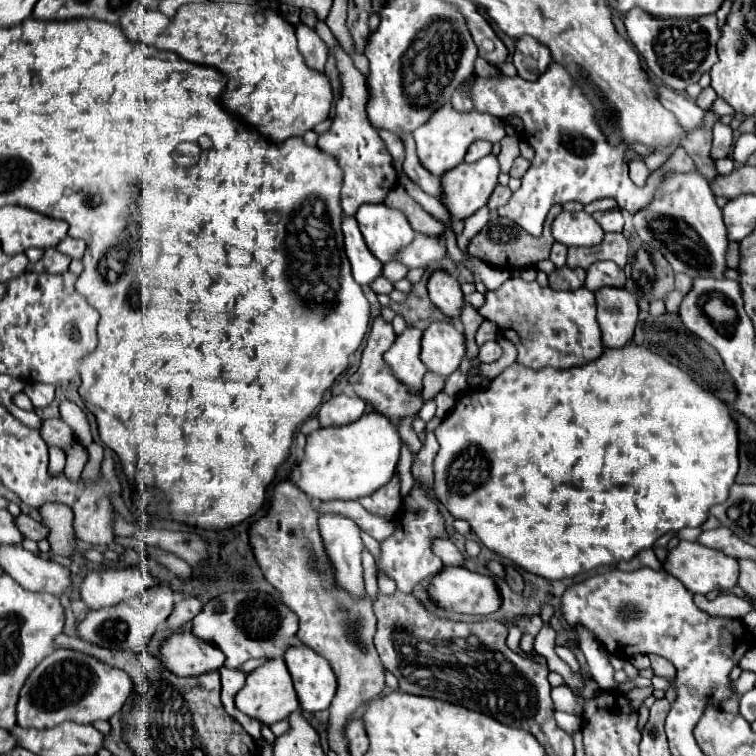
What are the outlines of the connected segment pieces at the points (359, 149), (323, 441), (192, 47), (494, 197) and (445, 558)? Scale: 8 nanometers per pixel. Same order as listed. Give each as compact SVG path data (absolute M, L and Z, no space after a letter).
M320 21L316 25L316 33L324 39L324 43L330 47L330 51L336 55L338 61L338 69L342 73L342 97L336 103L336 117L332 121L332 127L322 133L318 137L318 147L326 153L332 153L342 171L344 171L344 181L342 181L342 197L340 197L340 205L344 215L354 217L358 207L364 203L384 203L384 199L388 197L388 193L398 185L398 173L392 165L392 155L388 153L384 141L380 139L378 131L374 131L374 127L370 127L370 123L366 123L366 83L364 83L364 75L354 67L352 59L336 47L334 35L328 29L328 25L324 21Z
M366 413L356 423L348 423L342 427L320 427L306 437L304 459L296 467L300 473L300 481L296 483L296 487L302 493L306 493L310 499L320 499L320 501L334 501L334 499L350 501L350 499L360 499L364 495L370 495L382 485L386 485L394 475L400 459L400 445L402 441L400 441L398 429L382 413Z
M186 3L172 17L166 33L158 37L158 49L174 51L182 59L198 65L214 65L228 77L224 91L224 105L244 123L256 127L264 137L274 143L280 143L288 137L302 137L308 129L324 121L330 113L334 99L330 77L324 71L316 71L306 65L302 53L298 51L296 27L288 23L278 9L262 9L258 5L240 5L240 3Z
M498 185L498 187L494 189L494 193L490 195L490 199L488 199L488 207L490 207L492 211L494 211L494 209L500 209L500 207L504 207L504 205L510 201L510 197L512 197L510 187Z
M444 539L436 541L434 551L444 565L464 565L464 555L458 551L458 547L452 541L444 541Z

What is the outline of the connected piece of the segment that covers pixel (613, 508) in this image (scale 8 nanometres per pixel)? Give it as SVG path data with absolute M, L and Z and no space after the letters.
M624 345L622 349L604 349L604 353L582 365L570 369L526 369L522 365L510 365L504 369L486 389L470 389L456 401L452 413L434 429L440 443L438 459L434 461L434 491L438 491L440 503L456 517L466 519L482 545L510 559L522 569L540 575L544 579L576 577L582 571L592 571L600 565L616 565L630 561L640 551L650 549L654 541L668 531L680 531L684 527L702 527L710 515L710 507L728 499L728 491L734 485L738 473L738 425L730 415L730 407L722 403L710 391L698 387L684 371L666 363L658 353L642 345Z

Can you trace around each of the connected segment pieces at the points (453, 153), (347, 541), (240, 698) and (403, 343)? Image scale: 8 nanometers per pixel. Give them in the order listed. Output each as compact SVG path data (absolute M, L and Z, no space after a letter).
M448 103L446 107L440 107L436 111L436 115L430 119L430 123L424 123L422 127L418 127L418 131L414 131L414 141L416 141L416 155L422 163L422 167L426 167L432 175L440 177L442 173L450 171L452 167L460 165L464 161L466 149L470 147L472 141L476 139L488 139L492 143L500 141L506 135L504 131L504 121L486 113L460 113L454 111L452 105Z
M324 515L320 521L320 537L324 541L326 555L334 569L334 581L348 591L354 599L362 599L364 569L360 563L362 539L358 525L352 519L340 515Z
M272 659L272 661L264 663L262 667L254 669L252 673L248 673L246 685L236 693L236 707L242 713L246 713L246 715L250 715L250 717L254 717L266 725L282 721L292 711L296 711L300 707L300 703L298 703L296 691L292 687L292 677L286 669L284 659Z
M406 327L402 335L396 337L394 345L384 353L384 361L394 371L396 379L408 387L408 393L420 395L422 393L422 379L426 373L426 367L418 359L420 351L420 329Z

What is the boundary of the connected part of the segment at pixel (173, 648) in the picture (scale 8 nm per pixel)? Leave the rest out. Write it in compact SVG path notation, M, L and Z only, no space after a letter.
M174 633L160 645L158 659L164 669L178 677L202 675L224 665L224 655L192 633Z

